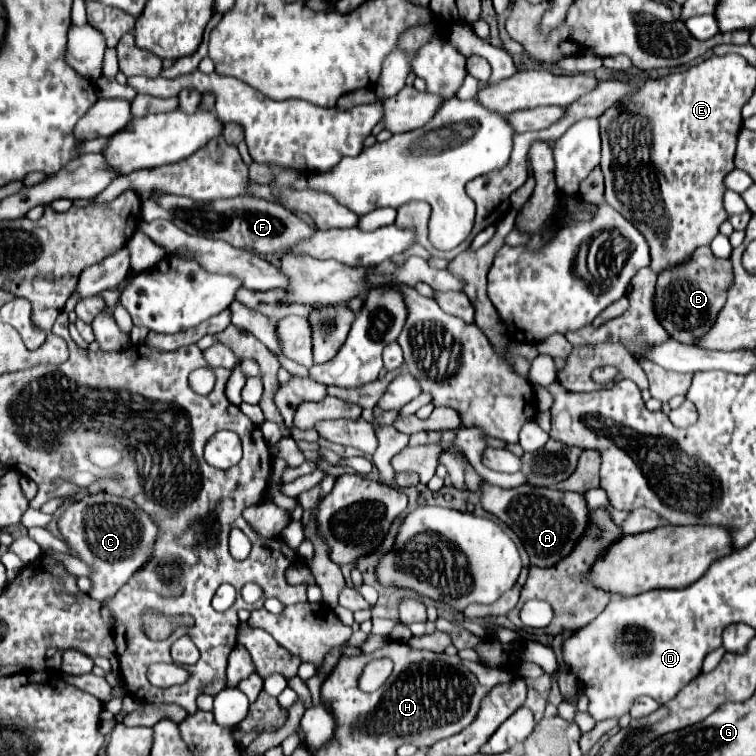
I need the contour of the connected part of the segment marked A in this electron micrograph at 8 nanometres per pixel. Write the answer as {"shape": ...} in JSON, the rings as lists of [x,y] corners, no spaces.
{"shape":[[[485,483],[481,503],[485,511],[499,517],[521,539],[531,567],[557,565],[561,557],[567,557],[571,553],[573,545],[577,545],[577,537],[581,537],[581,533],[585,533],[585,525],[589,525],[589,507],[585,505],[583,493],[531,485],[503,489]]]}

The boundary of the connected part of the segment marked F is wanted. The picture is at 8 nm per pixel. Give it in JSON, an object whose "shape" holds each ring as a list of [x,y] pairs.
{"shape":[[[165,193],[165,195],[143,201],[141,215],[143,215],[143,221],[167,219],[167,221],[173,221],[179,229],[183,229],[189,235],[223,239],[233,247],[245,247],[259,255],[273,255],[315,233],[315,229],[311,229],[295,213],[259,197],[233,197],[233,199],[217,199],[211,203],[199,203],[189,197],[177,197],[177,195]]]}

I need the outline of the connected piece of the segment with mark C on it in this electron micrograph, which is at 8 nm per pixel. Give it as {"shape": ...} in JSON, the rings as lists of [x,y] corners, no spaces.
{"shape":[[[109,493],[87,495],[81,501],[71,503],[59,517],[57,527],[65,537],[67,547],[91,567],[93,573],[89,579],[93,587],[89,589],[89,595],[97,601],[113,597],[127,579],[147,563],[157,539],[157,525],[141,507]]]}

